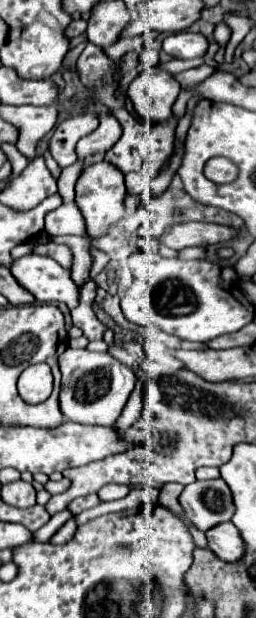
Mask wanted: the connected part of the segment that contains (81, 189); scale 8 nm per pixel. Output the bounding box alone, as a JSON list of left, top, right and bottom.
[75,161,127,237]

